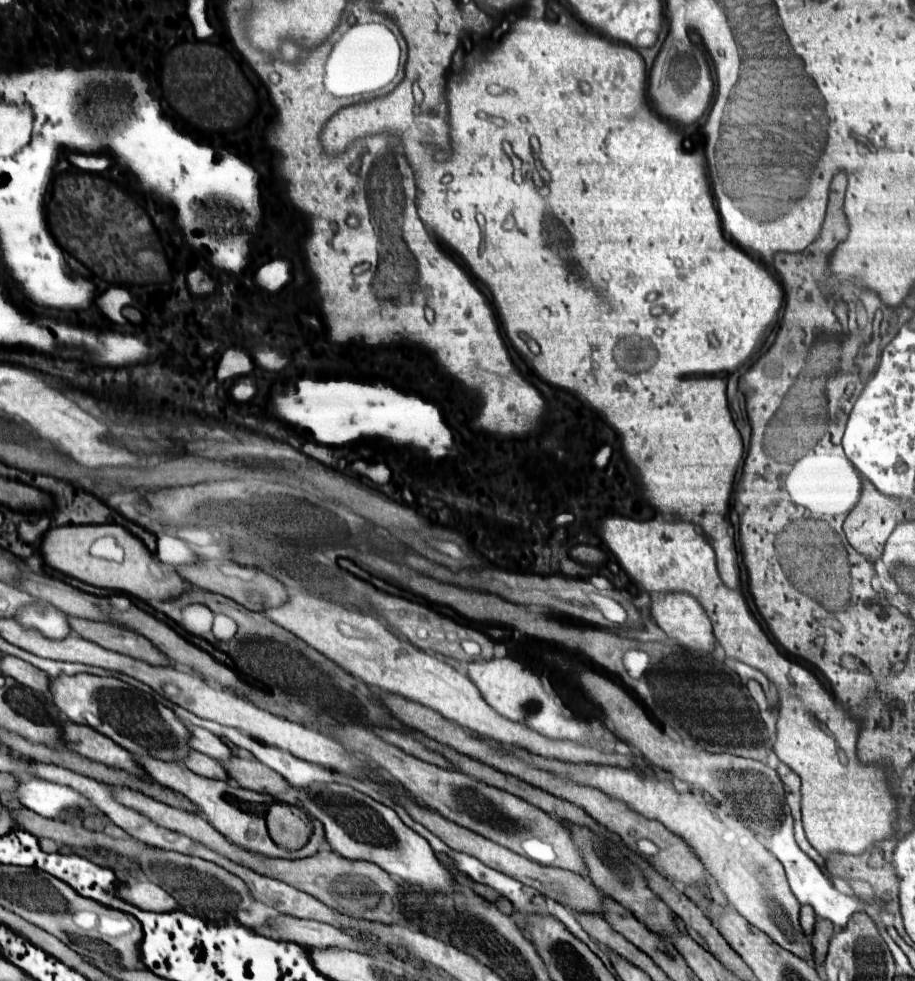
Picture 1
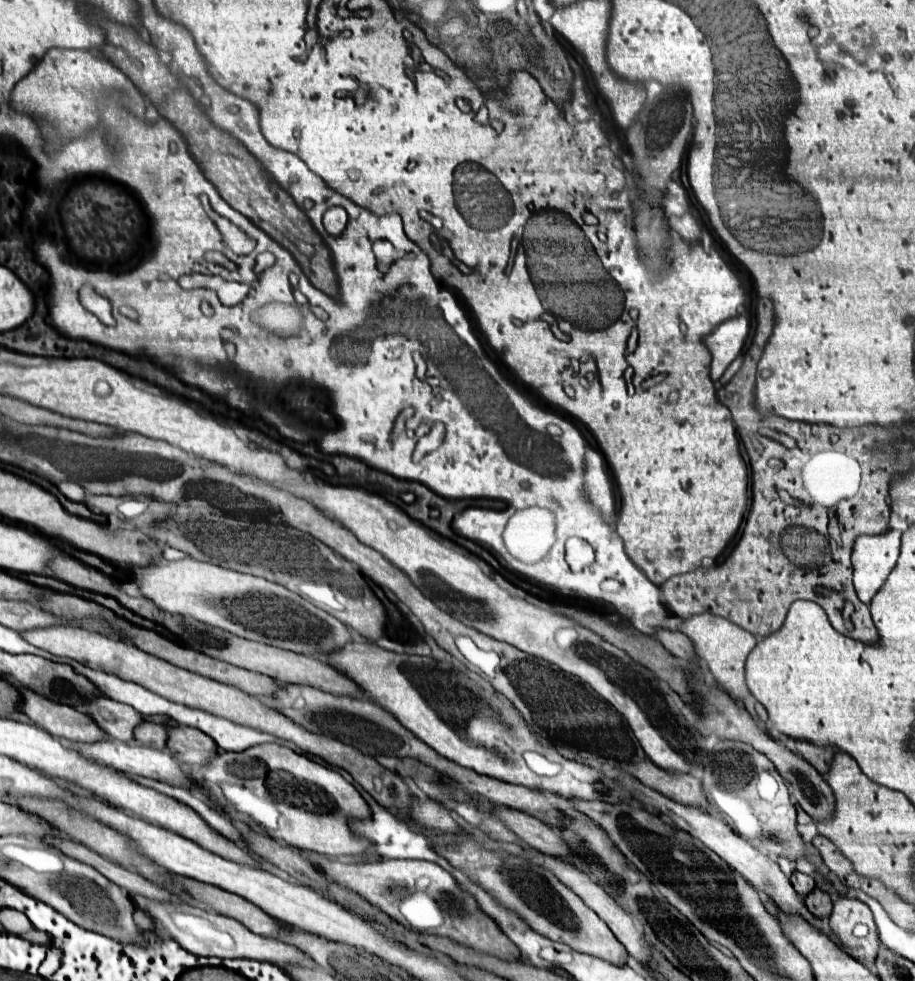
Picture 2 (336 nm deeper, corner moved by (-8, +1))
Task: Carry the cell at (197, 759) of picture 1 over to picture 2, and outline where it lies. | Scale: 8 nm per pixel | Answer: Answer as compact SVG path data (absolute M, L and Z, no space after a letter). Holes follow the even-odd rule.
M142 720L142 724L138 724L138 728L134 728L134 738L142 746L156 748L156 750L166 750L168 730L162 724L154 724L150 720Z

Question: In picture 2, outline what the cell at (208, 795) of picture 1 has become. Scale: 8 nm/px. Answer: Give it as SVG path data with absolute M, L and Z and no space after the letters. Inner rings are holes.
M30 688L22 690L22 714L28 716L36 726L44 728L56 738L70 742L98 742L108 736L90 720L90 716L46 696L32 692Z

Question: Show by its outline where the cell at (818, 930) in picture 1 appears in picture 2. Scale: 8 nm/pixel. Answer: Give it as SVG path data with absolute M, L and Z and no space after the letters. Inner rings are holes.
M814 888L814 892L810 892L806 898L804 898L804 904L806 908L818 916L818 918L826 918L830 916L832 912L832 900L830 900L830 894L820 890L820 888Z

